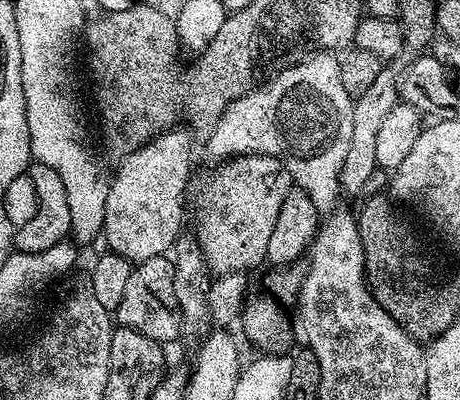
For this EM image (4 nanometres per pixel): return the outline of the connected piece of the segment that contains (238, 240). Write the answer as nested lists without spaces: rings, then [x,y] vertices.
[[[234,155],[224,160],[197,191],[197,208],[192,208],[193,231],[210,272],[226,275],[228,271],[249,273],[252,267],[266,262],[267,245],[279,205],[291,190],[289,171],[270,155]]]

